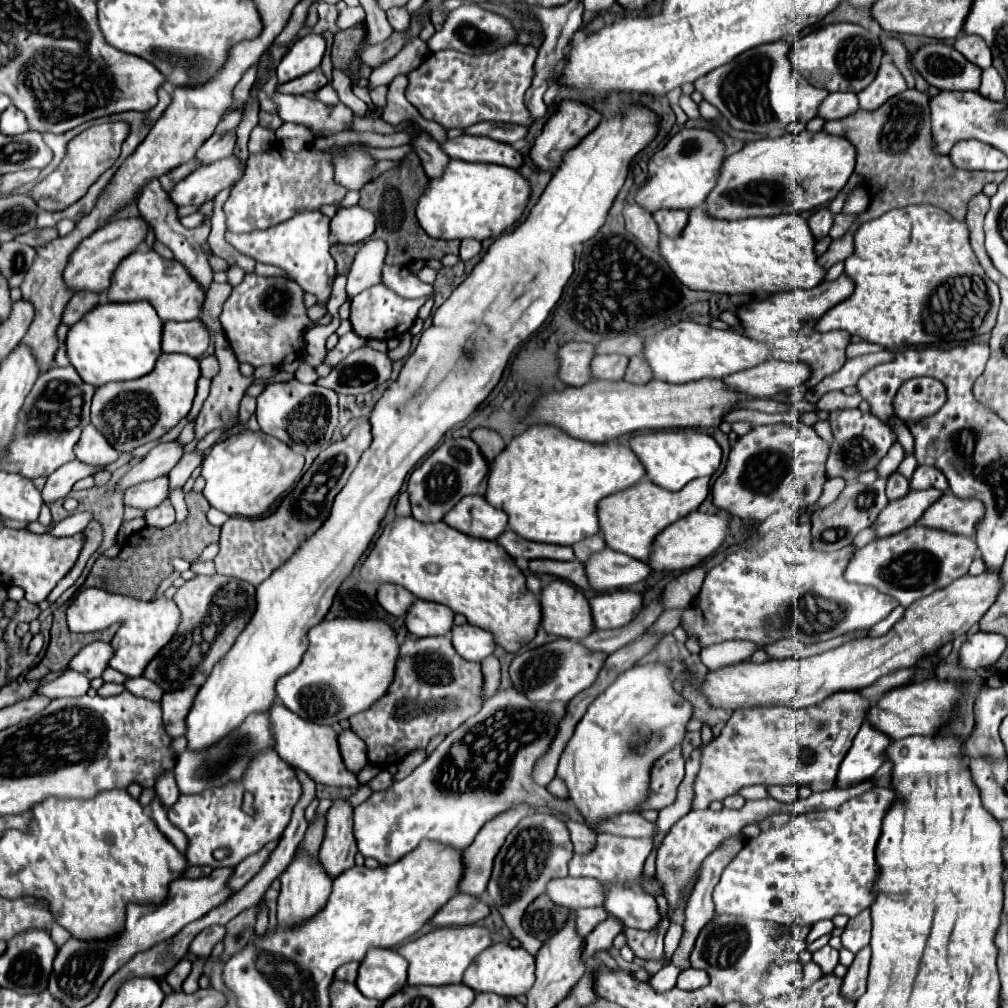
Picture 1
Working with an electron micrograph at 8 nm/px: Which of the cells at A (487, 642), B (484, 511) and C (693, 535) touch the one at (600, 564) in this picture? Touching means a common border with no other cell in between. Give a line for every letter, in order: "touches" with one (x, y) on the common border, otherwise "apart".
A: apart
B: apart
C: touches (649, 567)

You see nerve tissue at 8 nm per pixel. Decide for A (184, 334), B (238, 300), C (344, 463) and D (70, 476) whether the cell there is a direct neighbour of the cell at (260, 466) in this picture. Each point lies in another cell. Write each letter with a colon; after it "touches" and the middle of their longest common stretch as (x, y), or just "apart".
A: apart
B: apart
C: touches (271, 509)
D: apart

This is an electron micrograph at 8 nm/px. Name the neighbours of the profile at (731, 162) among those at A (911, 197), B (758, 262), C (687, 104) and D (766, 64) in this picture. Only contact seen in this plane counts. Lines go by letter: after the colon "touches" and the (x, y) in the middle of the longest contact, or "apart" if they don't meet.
A: touches (850, 143)
B: touches (742, 218)
C: apart
D: touches (773, 136)

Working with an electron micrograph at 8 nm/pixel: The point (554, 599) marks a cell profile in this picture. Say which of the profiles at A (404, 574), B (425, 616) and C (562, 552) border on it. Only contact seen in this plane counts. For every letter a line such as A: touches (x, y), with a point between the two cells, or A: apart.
A: touches (541, 609)
B: apart
C: apart

